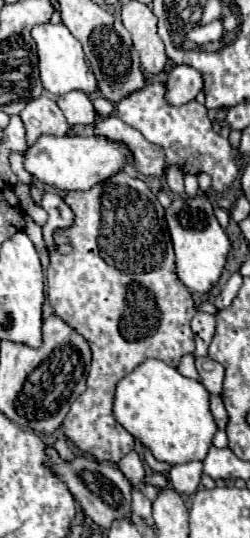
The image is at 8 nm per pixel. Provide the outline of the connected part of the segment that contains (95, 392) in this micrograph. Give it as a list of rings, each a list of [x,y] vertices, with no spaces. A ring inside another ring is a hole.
[[[119,172],[113,178],[109,178],[107,182],[95,184],[87,192],[67,192],[65,202],[71,206],[71,210],[75,214],[75,226],[71,230],[67,230],[69,244],[73,246],[73,252],[67,254],[67,256],[63,256],[63,254],[59,254],[57,250],[51,248],[51,252],[49,252],[49,260],[51,262],[49,262],[49,270],[47,270],[47,300],[49,300],[49,306],[53,308],[53,314],[59,316],[65,324],[69,324],[73,330],[77,330],[89,342],[89,348],[93,352],[93,362],[91,362],[91,374],[87,376],[87,390],[71,404],[71,410],[69,410],[69,414],[67,414],[61,430],[63,430],[65,438],[71,440],[83,454],[89,454],[97,462],[115,462],[117,464],[127,452],[133,450],[135,438],[113,418],[111,408],[113,408],[115,384],[119,382],[119,378],[123,378],[125,374],[129,374],[137,364],[141,364],[147,358],[157,358],[157,360],[163,360],[165,364],[173,366],[173,364],[177,364],[181,360],[181,356],[193,354],[195,352],[195,340],[193,340],[193,332],[191,332],[191,318],[197,314],[197,308],[195,308],[195,302],[193,302],[189,290],[179,282],[179,278],[175,274],[175,254],[173,254],[171,238],[167,234],[167,226],[163,222],[163,206],[159,204],[157,196],[145,186],[143,180],[133,178],[127,172]]]

